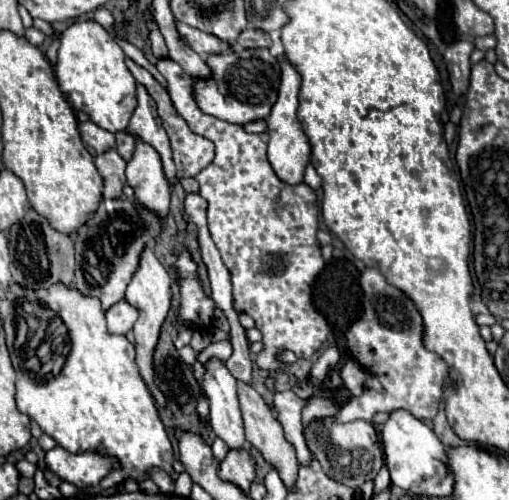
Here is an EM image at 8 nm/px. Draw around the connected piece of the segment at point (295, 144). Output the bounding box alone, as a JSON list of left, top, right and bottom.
[265,59,311,185]

